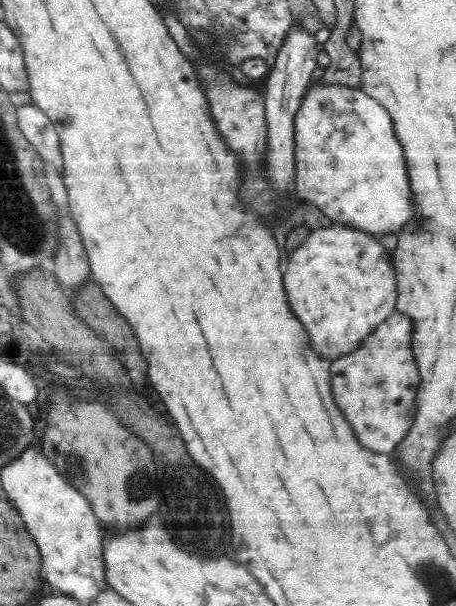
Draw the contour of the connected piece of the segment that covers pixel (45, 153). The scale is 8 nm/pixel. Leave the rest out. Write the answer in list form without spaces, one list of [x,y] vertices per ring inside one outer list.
[[[34,102],[17,107],[18,127],[36,147],[37,153],[57,168],[63,176],[63,154],[59,147],[59,136],[51,120]]]

